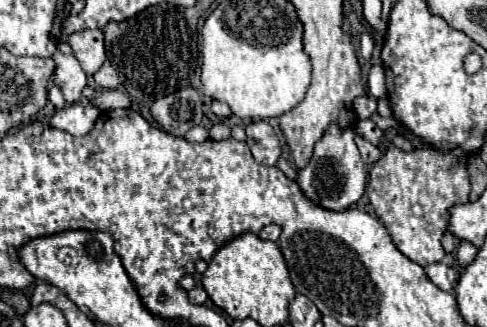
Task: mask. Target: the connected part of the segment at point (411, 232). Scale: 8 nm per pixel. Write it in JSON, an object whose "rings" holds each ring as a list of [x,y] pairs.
{"rings":[[[385,131],[385,153],[369,171],[367,195],[377,217],[387,227],[397,249],[411,261],[427,267],[445,257],[441,237],[449,211],[457,203],[469,201],[469,175],[461,151],[439,153],[435,149],[415,149],[411,153],[393,145],[393,135]]]}

